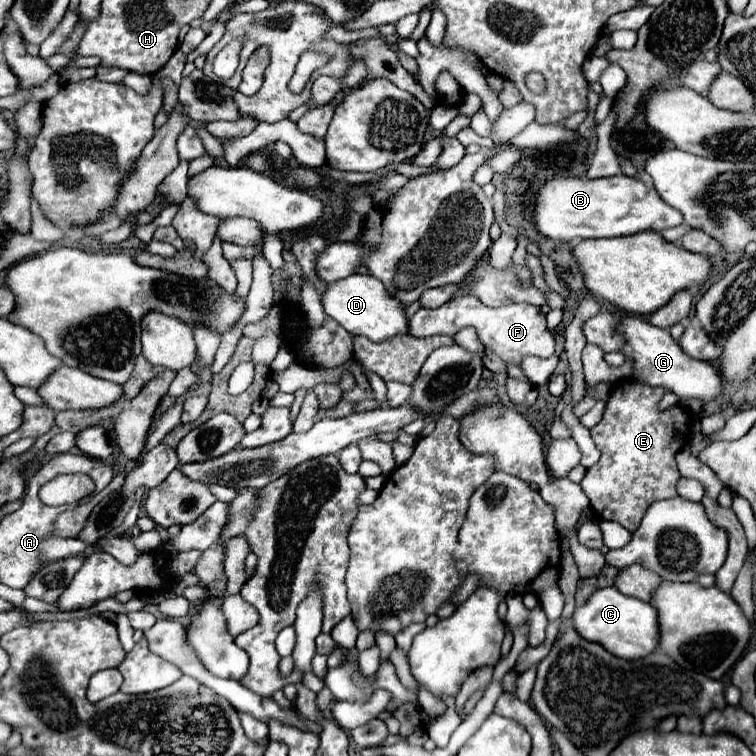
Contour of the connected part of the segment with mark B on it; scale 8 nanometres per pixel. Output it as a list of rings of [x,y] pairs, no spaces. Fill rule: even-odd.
[[[626,175],[602,179],[556,177],[540,185],[540,189],[534,193],[534,199],[534,223],[538,231],[556,241],[572,241],[576,237],[622,237],[646,229],[664,231],[682,223],[680,211],[664,203],[654,187]]]

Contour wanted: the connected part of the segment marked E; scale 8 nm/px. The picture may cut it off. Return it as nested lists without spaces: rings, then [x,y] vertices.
[[[616,381],[608,403],[604,417],[598,425],[590,429],[592,439],[596,447],[602,451],[598,463],[586,471],[586,477],[582,479],[582,491],[590,499],[590,507],[602,521],[616,521],[630,533],[640,525],[646,509],[658,501],[658,499],[670,499],[676,497],[676,481],[680,479],[680,471],[676,465],[676,453],[682,451],[692,439],[692,419],[686,409],[680,405],[674,405],[670,409],[660,409],[658,403],[666,389],[662,387],[650,387],[642,385],[638,381]]]

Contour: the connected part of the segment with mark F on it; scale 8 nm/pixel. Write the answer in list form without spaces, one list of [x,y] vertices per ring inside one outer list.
[[[460,295],[436,309],[418,309],[410,317],[410,335],[448,335],[454,337],[460,329],[474,327],[484,349],[492,349],[506,365],[520,365],[524,357],[550,357],[554,355],[554,337],[546,329],[546,317],[538,307],[528,303],[508,303],[502,307],[486,307],[472,295]]]

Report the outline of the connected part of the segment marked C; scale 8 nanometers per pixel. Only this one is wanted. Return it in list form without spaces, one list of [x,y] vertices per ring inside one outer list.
[[[616,587],[594,591],[584,605],[576,605],[572,627],[578,631],[578,635],[582,635],[582,639],[590,639],[592,643],[606,647],[606,651],[620,659],[642,659],[658,645],[656,609],[646,601],[620,593]]]

